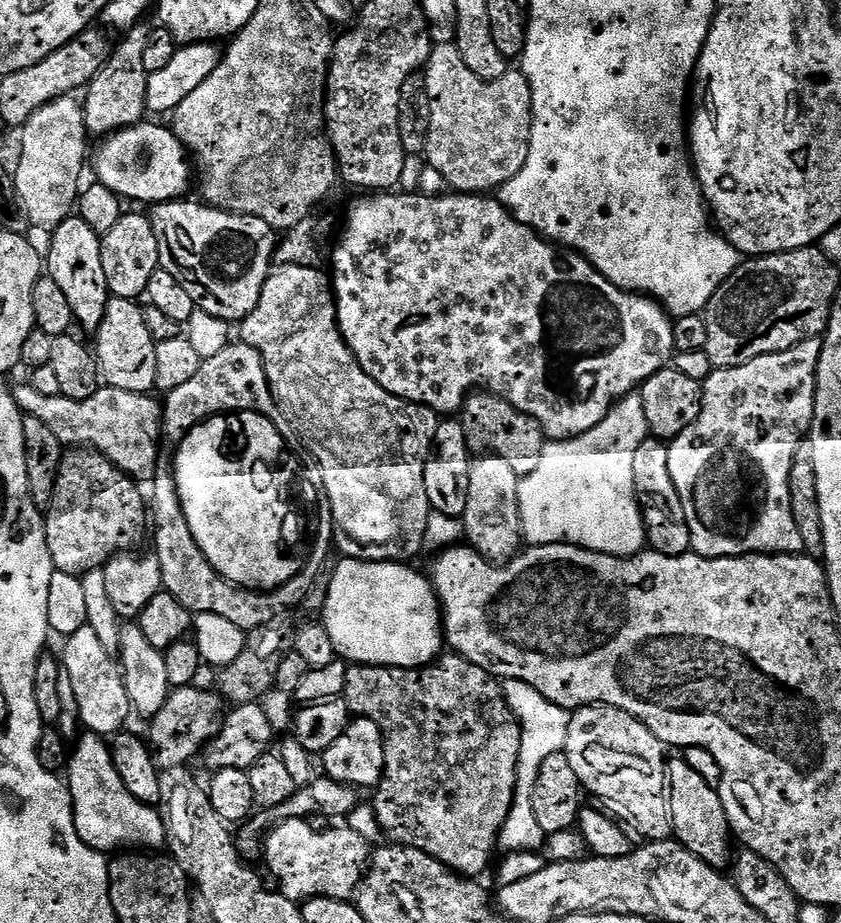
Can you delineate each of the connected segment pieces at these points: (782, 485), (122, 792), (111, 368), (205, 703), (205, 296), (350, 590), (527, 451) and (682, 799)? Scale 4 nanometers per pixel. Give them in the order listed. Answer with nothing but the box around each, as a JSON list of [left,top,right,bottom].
[[668,336,823,560],[66,735,166,854],[94,296,158,393],[147,686,222,770],[150,198,278,322],[322,558,446,668],[458,390,546,474],[667,758,734,869]]

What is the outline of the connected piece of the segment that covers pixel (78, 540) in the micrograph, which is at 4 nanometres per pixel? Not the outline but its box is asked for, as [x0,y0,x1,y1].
[44,450,150,577]

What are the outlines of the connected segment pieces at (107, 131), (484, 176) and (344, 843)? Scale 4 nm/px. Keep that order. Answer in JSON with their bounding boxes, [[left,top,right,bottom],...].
[[83,22,150,138],[422,43,532,194],[262,819,370,902]]

